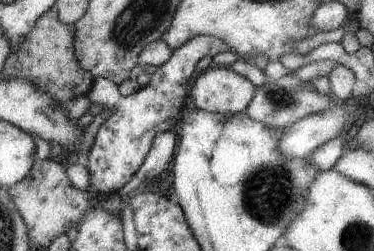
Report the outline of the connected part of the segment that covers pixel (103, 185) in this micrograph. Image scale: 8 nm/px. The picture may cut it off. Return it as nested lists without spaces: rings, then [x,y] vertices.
[[[209,35],[190,38],[173,51],[165,64],[157,68],[146,87],[127,96],[122,96],[118,85],[109,79],[94,78],[92,87],[85,96],[91,103],[101,104],[103,111],[111,109],[113,114],[98,128],[87,154],[88,161],[85,165],[91,173],[91,187],[88,191],[104,195],[115,192],[120,194],[122,186],[141,168],[157,133],[173,132],[176,128],[182,109],[189,102],[191,82],[198,74],[196,64],[204,56],[213,57],[225,51],[229,51],[228,46],[220,38]]]

